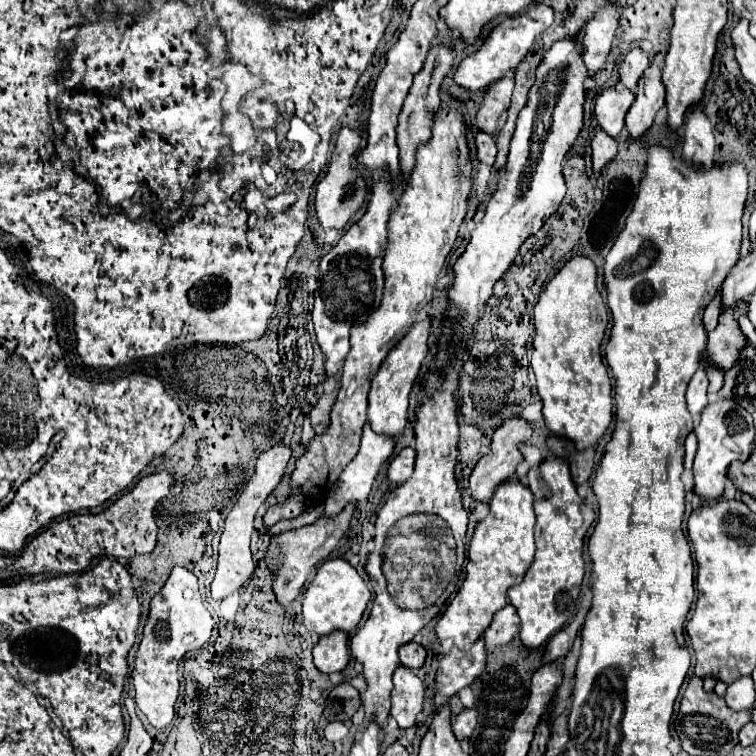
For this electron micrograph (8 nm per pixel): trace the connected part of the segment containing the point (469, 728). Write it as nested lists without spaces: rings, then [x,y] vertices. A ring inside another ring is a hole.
[[[464,709],[464,711],[456,717],[452,729],[454,729],[454,735],[458,737],[458,741],[472,735],[472,731],[474,731],[474,727],[476,727],[476,721],[478,721],[478,711],[476,711],[476,709]]]

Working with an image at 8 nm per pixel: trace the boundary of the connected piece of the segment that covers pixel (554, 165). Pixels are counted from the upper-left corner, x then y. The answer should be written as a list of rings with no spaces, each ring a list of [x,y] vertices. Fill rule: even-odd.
[[[576,35],[556,41],[544,51],[542,63],[536,69],[536,81],[528,93],[528,103],[516,119],[506,171],[488,201],[484,219],[476,223],[466,251],[454,265],[456,279],[448,291],[450,309],[446,311],[446,317],[452,321],[462,317],[462,325],[466,325],[466,341],[462,343],[468,343],[470,337],[474,337],[474,321],[478,321],[478,313],[482,313],[490,299],[494,283],[512,265],[520,245],[544,225],[546,217],[560,207],[560,201],[566,195],[562,161],[582,131],[586,99],[584,81],[590,77],[578,49],[580,43],[582,39]]]

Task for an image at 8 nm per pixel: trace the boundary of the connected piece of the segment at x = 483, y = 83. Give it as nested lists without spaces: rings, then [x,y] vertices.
[[[536,3],[534,7],[530,7],[528,13],[520,13],[520,15],[514,15],[514,17],[506,17],[490,35],[488,39],[484,41],[484,45],[468,55],[456,75],[454,75],[454,81],[458,85],[462,85],[464,89],[468,91],[480,91],[480,89],[486,89],[488,85],[492,85],[494,81],[498,81],[500,77],[504,77],[504,71],[510,71],[510,69],[516,69],[520,65],[520,61],[524,59],[524,55],[530,51],[536,35],[540,35],[544,29],[548,29],[554,21],[554,11],[550,5],[546,3]]]

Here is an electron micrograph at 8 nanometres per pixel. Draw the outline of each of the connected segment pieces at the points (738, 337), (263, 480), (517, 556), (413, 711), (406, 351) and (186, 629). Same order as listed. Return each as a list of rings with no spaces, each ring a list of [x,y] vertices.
[[[722,309],[716,329],[708,333],[708,345],[702,359],[722,371],[728,371],[740,359],[744,347],[746,337],[742,335],[734,309]]]
[[[274,445],[268,451],[260,453],[260,457],[256,459],[254,477],[248,481],[244,493],[240,495],[240,499],[236,501],[236,505],[232,507],[232,511],[226,517],[226,527],[224,527],[224,533],[222,533],[220,545],[218,545],[218,567],[216,567],[216,575],[214,575],[214,581],[212,581],[212,587],[210,587],[212,599],[224,599],[224,597],[232,595],[234,591],[242,591],[246,587],[246,579],[254,571],[252,553],[250,553],[250,537],[252,537],[252,531],[254,531],[256,511],[266,501],[266,497],[274,491],[274,487],[280,483],[290,455],[292,455],[290,447]]]
[[[506,479],[498,485],[494,497],[490,499],[490,513],[476,525],[470,539],[466,551],[466,577],[436,625],[436,635],[440,641],[450,637],[458,649],[468,649],[488,629],[492,615],[508,605],[508,589],[524,579],[530,563],[534,561],[536,515],[532,503],[532,491],[518,479]]]
[[[400,665],[394,671],[394,689],[392,689],[392,717],[398,721],[398,727],[408,729],[414,725],[416,715],[420,713],[424,705],[424,685],[420,677],[412,671]]]
[[[430,319],[416,321],[402,337],[402,341],[398,341],[398,345],[386,355],[378,373],[372,377],[372,389],[368,393],[368,421],[376,433],[386,433],[394,439],[398,439],[404,433],[404,425],[408,421],[408,395],[428,355],[430,325]]]
[[[174,567],[166,585],[150,601],[150,615],[144,625],[142,641],[136,653],[132,683],[134,683],[134,701],[138,709],[146,715],[148,723],[156,729],[164,729],[174,719],[174,703],[178,699],[178,661],[184,653],[200,649],[210,633],[214,621],[204,607],[198,591],[198,579],[184,567]]]

